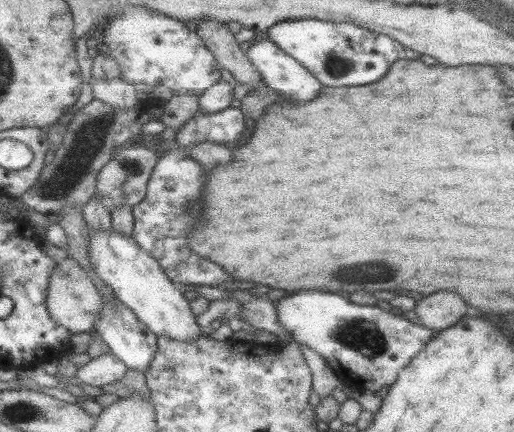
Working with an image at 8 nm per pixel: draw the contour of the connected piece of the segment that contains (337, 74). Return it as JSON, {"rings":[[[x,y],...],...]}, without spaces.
{"rings":[[[313,18],[288,19],[270,25],[266,31],[268,39],[286,55],[294,58],[308,73],[323,86],[360,86],[380,80],[388,68],[397,60],[405,58],[405,49],[392,38],[351,22],[328,22]]]}

